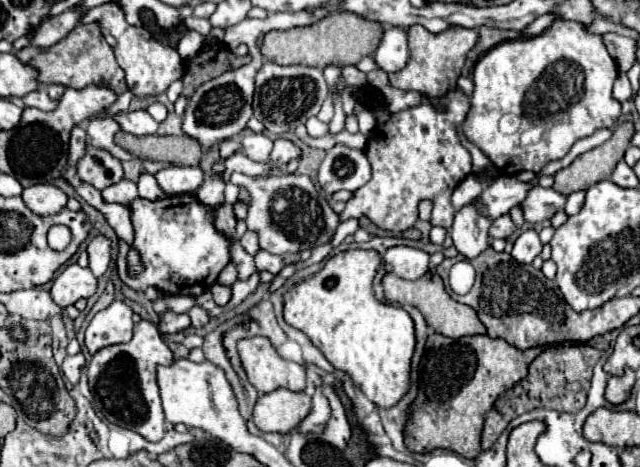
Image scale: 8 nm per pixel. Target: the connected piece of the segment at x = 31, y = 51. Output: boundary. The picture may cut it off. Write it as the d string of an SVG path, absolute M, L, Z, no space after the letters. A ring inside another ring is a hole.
M96 21L76 25L76 29L72 29L72 33L68 33L68 37L64 41L58 41L56 45L52 45L48 49L28 45L28 47L20 49L16 53L16 57L22 63L34 65L38 69L38 73L40 73L38 81L40 83L58 83L58 85L64 85L64 87L84 89L90 83L106 81L118 95L126 91L124 71L116 63L112 47L106 43L106 39L104 39L104 35L100 31L100 23L96 23ZM30 61L34 61L34 63L30 63Z

